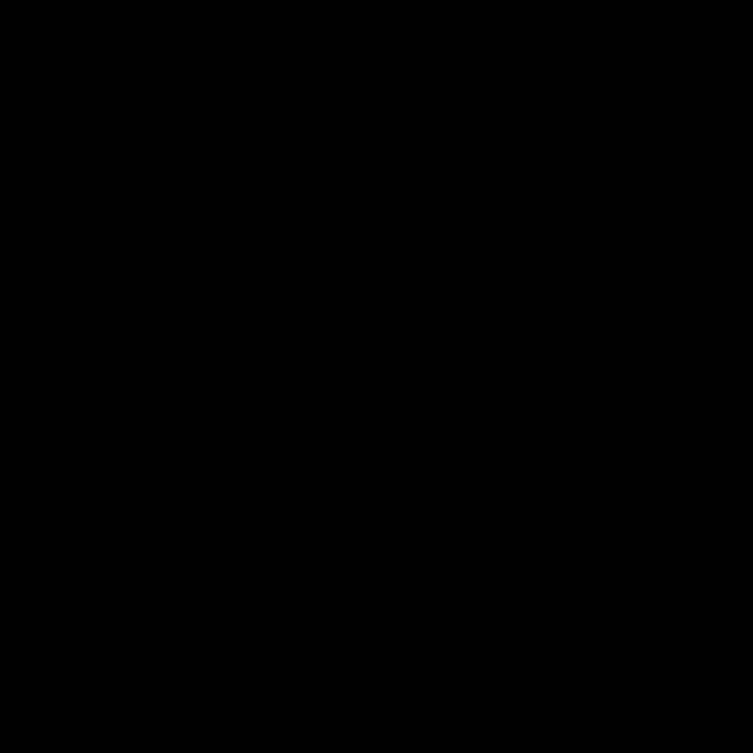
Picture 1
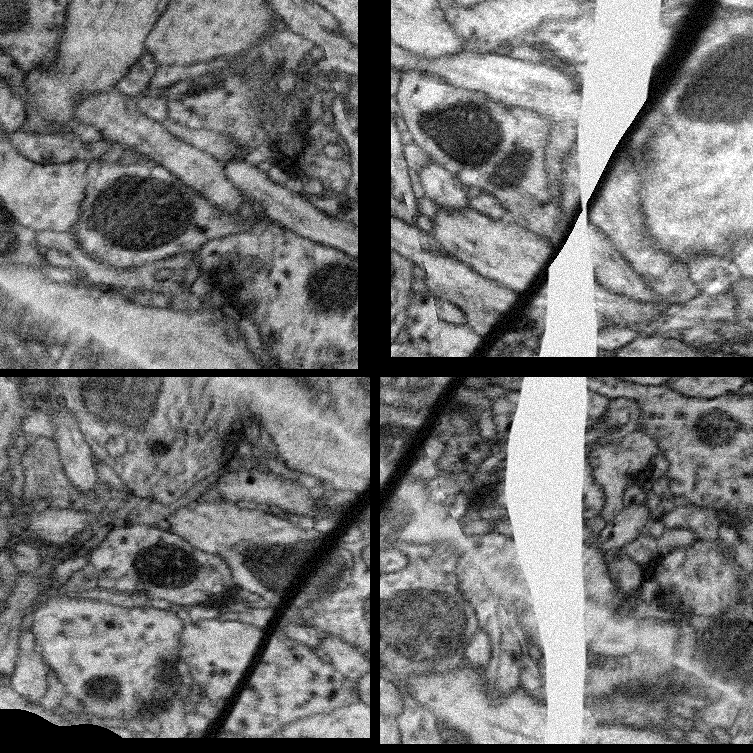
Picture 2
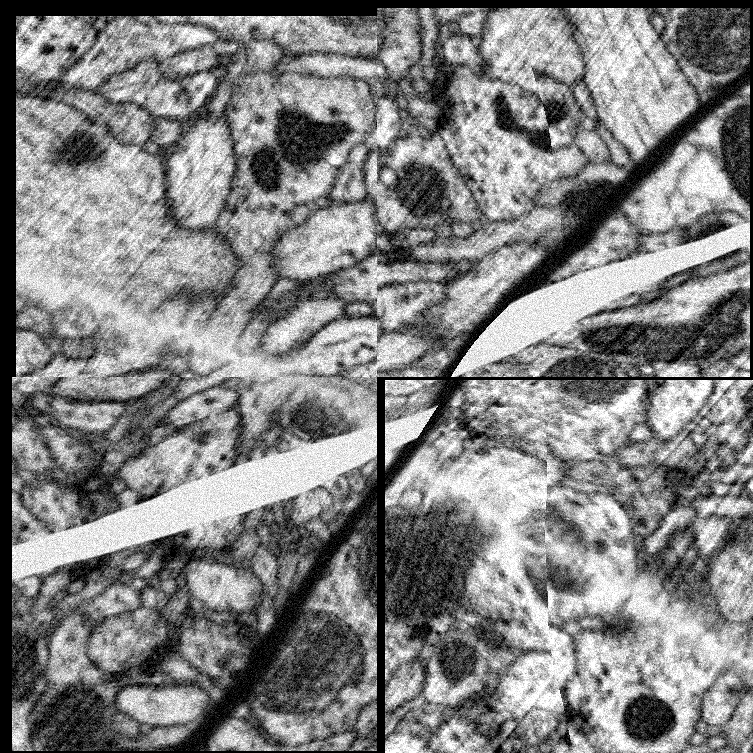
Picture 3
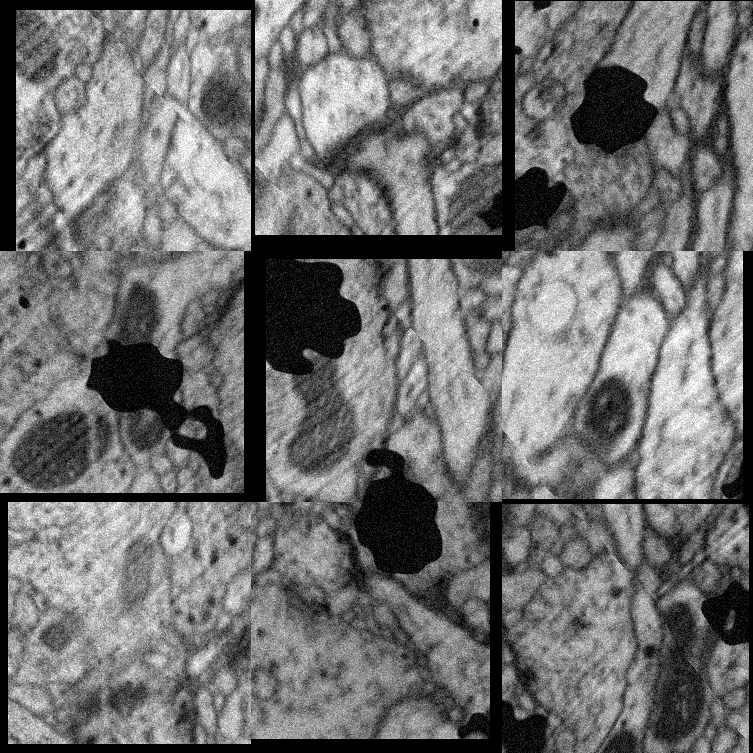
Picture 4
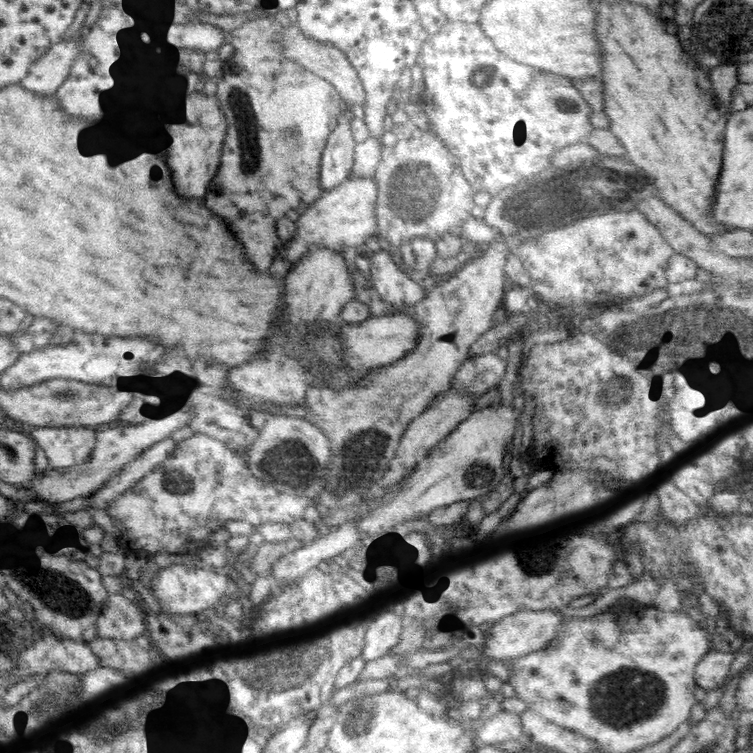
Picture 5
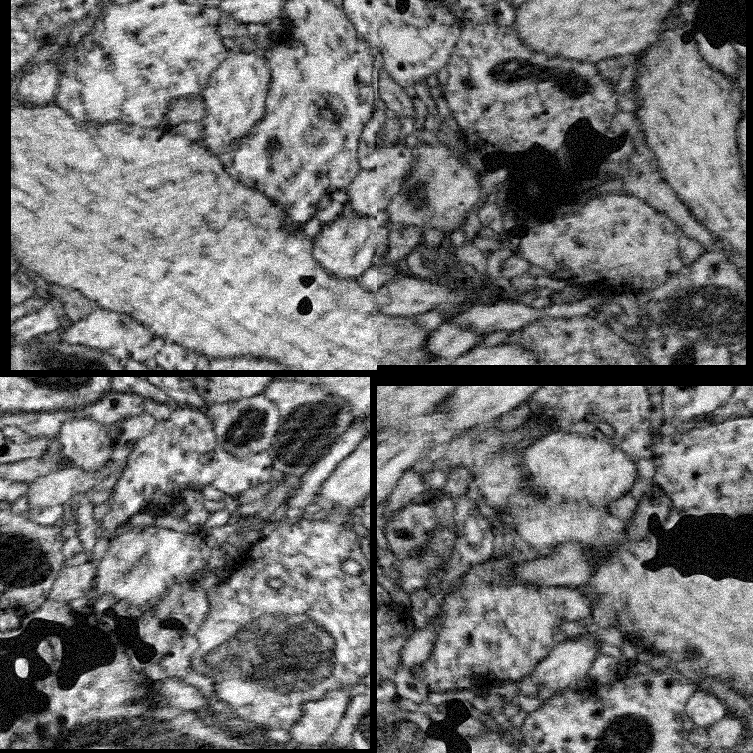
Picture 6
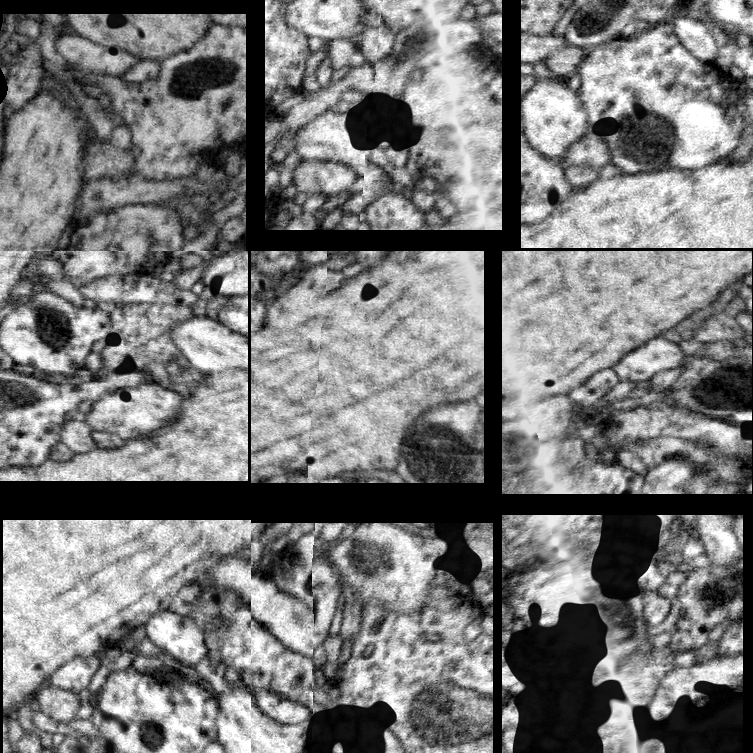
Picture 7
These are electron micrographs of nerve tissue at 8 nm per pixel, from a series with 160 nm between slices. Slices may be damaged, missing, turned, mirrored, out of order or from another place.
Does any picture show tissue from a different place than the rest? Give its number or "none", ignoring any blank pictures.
4

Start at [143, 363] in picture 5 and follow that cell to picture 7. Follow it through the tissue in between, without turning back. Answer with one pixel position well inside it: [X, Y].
[659, 354]

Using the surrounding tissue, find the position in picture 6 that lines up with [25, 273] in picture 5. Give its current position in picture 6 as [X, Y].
[45, 247]

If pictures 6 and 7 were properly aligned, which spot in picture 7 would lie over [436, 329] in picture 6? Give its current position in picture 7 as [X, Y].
[275, 317]

